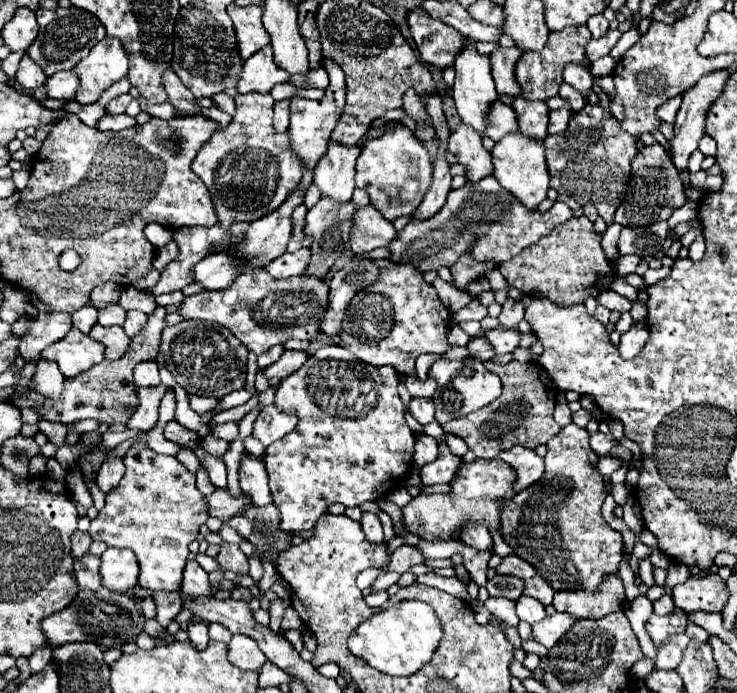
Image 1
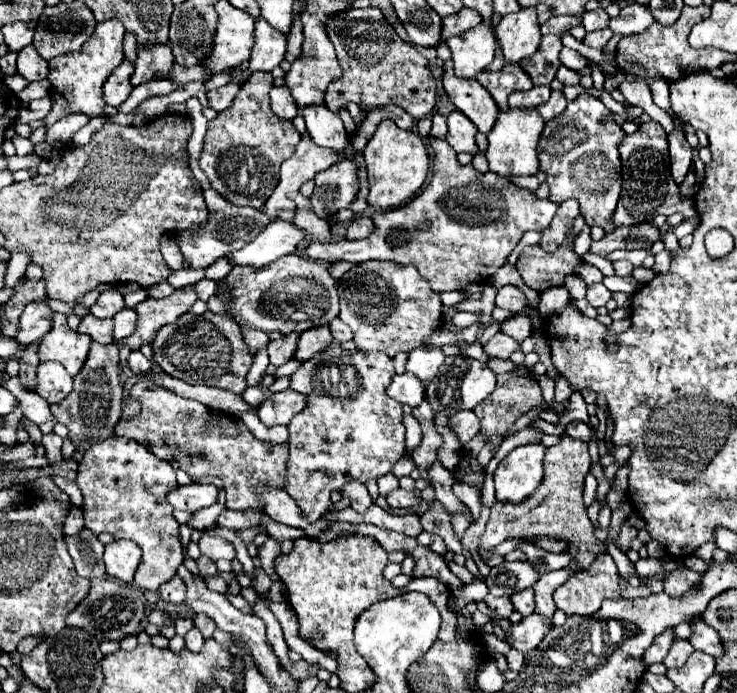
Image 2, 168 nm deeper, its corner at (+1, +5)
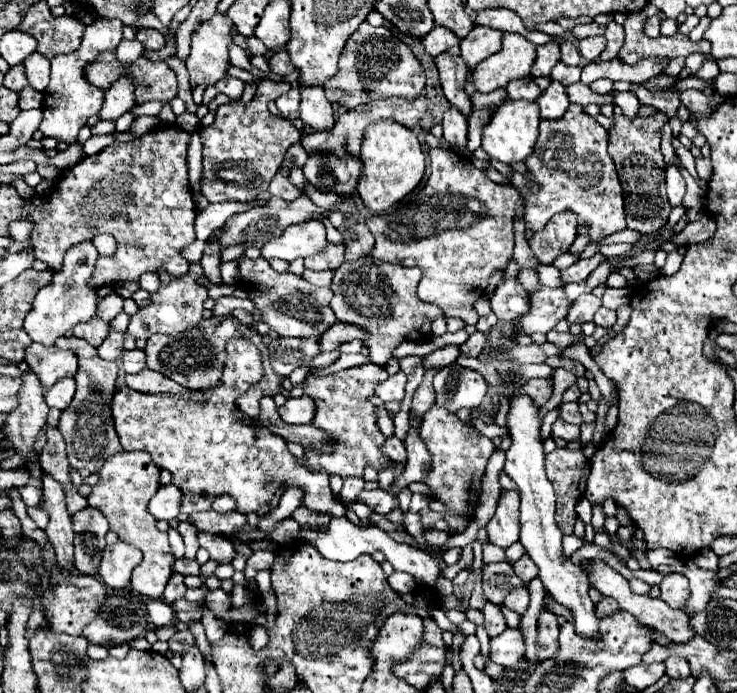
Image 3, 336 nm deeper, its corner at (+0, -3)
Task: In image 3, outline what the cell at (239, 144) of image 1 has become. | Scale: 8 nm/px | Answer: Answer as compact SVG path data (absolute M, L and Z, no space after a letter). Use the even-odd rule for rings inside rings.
M262 80L256 98L248 104L230 102L216 110L216 120L208 128L200 128L202 150L202 184L200 192L208 202L250 202L268 190L276 176L286 150L300 140L298 130L286 118L278 118L268 110L268 102L286 94L290 84Z

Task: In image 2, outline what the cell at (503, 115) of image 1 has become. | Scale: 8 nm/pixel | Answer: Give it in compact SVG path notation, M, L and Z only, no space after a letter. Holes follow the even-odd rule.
M445 62L443 86L451 102L461 110L483 134L489 134L499 118L499 106L479 82L461 82L453 74L453 62Z

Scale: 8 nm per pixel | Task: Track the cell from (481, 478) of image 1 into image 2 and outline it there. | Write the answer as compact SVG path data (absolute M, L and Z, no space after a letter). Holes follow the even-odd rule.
M399 488L387 496L387 504L393 508L413 508L413 506L421 504L421 498L415 492L407 492L407 490Z

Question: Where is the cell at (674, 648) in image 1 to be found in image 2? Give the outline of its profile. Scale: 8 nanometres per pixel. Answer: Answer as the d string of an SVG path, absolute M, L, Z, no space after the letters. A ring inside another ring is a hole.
M675 640L673 646L671 646L671 650L669 650L669 654L665 656L663 664L665 664L667 668L683 666L683 664L687 662L687 658L689 658L691 652L693 652L693 646L691 646L689 640Z

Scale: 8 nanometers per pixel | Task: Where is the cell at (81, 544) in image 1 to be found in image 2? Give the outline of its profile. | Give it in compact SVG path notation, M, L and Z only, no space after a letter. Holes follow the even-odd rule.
M71 506L71 512L69 512L69 518L65 522L65 528L63 528L63 534L65 536L75 536L79 534L83 528L83 512L75 506Z

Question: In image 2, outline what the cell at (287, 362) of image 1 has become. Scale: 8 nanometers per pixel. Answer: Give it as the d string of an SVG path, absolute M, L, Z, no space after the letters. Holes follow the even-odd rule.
M317 326L317 330L309 330L299 334L297 340L297 350L295 350L295 360L309 360L317 352L323 352L329 344L333 342L333 336L329 332L329 326Z

